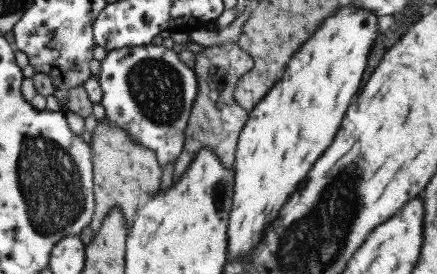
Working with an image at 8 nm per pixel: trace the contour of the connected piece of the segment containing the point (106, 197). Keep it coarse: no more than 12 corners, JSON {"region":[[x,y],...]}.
{"region":[[105,117],[89,144],[96,232],[117,207],[128,230],[159,191],[152,150]]}

